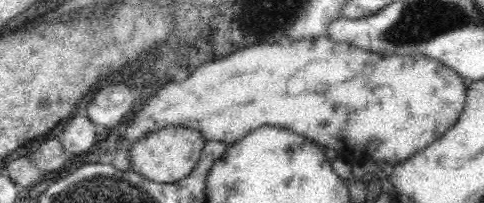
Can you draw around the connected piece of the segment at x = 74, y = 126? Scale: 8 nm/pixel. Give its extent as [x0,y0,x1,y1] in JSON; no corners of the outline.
[59,115,96,159]

